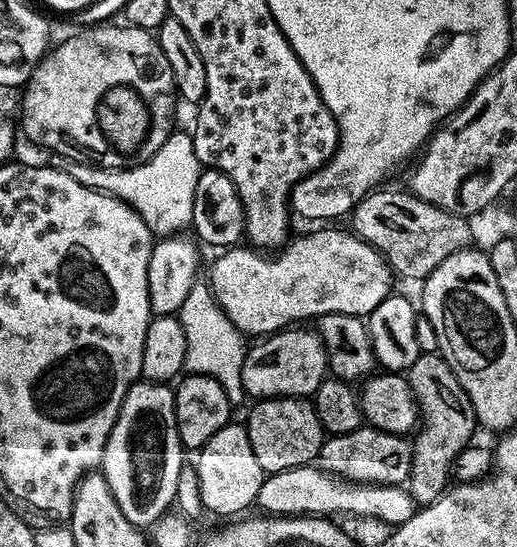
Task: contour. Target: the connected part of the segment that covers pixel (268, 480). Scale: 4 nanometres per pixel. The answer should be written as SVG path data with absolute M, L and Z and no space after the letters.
M315 465L289 468L266 476L255 503L262 512L272 516L359 515L395 527L406 522L417 510L416 502L404 486L348 482Z

